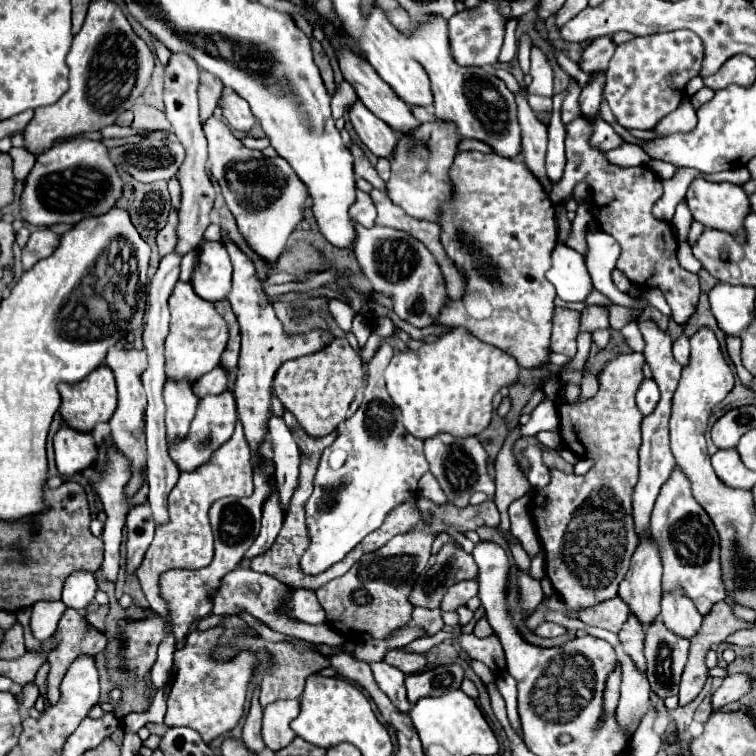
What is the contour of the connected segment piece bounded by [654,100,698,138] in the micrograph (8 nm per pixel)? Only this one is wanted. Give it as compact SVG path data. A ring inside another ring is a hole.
M690 100L682 102L672 114L668 114L660 124L658 128L654 130L660 138L662 136L668 136L668 134L674 134L674 132L690 132L694 126L696 126L698 118L696 118L696 108L692 106Z

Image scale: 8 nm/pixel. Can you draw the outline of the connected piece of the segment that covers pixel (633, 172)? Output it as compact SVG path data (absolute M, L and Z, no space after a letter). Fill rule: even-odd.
M576 118L572 124L566 124L566 170L564 178L554 184L552 188L552 202L556 203L560 198L572 194L576 182L584 180L592 188L592 214L598 222L598 226L614 236L618 244L622 246L622 256L618 270L624 272L624 276L636 284L638 288L658 288L664 292L668 306L672 308L672 318L678 326L686 326L696 312L698 298L700 298L700 286L698 286L698 276L690 274L684 270L678 260L676 260L676 236L674 230L664 230L670 228L670 224L660 222L652 214L652 206L660 200L662 196L662 182L658 176L646 168L614 168L602 152L594 152L588 144L592 132L592 122L584 118Z

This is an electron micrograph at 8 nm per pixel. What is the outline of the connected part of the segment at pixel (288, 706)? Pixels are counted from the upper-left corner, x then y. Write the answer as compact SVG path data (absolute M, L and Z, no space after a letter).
M276 700L264 708L262 740L272 752L286 748L296 738L296 734L290 728L290 722L298 716L298 712L298 700Z

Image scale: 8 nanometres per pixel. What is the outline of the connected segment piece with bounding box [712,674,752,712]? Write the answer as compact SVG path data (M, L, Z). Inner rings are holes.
M736 674L724 678L722 686L712 694L712 710L720 710L730 702L736 702L742 694L746 694L752 688L750 678L746 674Z

